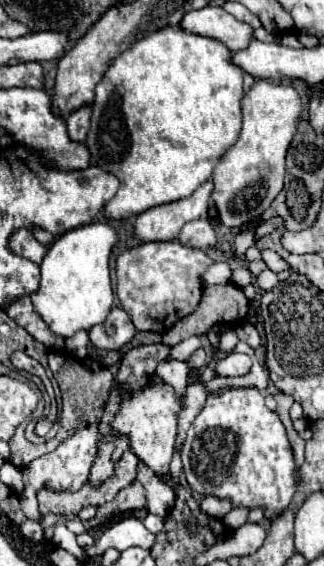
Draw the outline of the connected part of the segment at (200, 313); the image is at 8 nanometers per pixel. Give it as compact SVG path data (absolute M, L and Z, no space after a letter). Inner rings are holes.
M235 283L213 285L203 291L199 309L175 323L175 327L163 335L163 343L175 347L189 335L205 335L207 329L213 325L237 325L247 317L247 313L249 301Z

